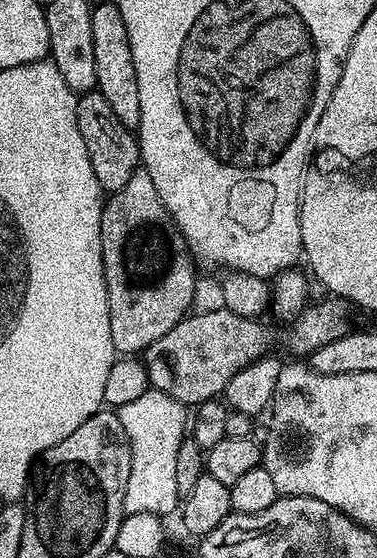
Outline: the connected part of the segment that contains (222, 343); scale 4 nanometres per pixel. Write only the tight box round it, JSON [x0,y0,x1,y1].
[144,306,272,406]

